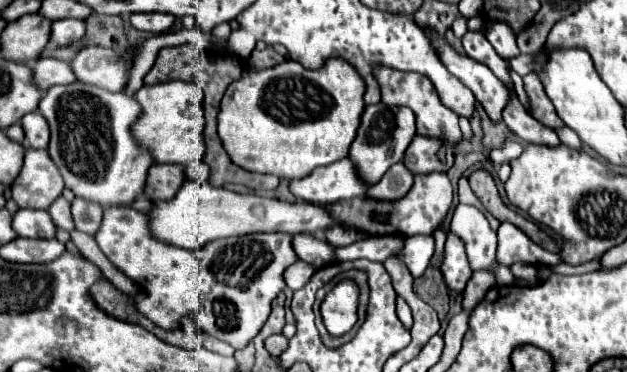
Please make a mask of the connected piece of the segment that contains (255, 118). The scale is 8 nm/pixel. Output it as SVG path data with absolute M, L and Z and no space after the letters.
M330 58L320 70L306 70L294 60L286 60L272 70L244 68L238 82L230 84L218 112L218 136L230 160L258 174L272 174L282 180L296 180L308 176L318 166L328 166L342 160L348 152L360 114L364 110L364 80L358 72L342 58Z

